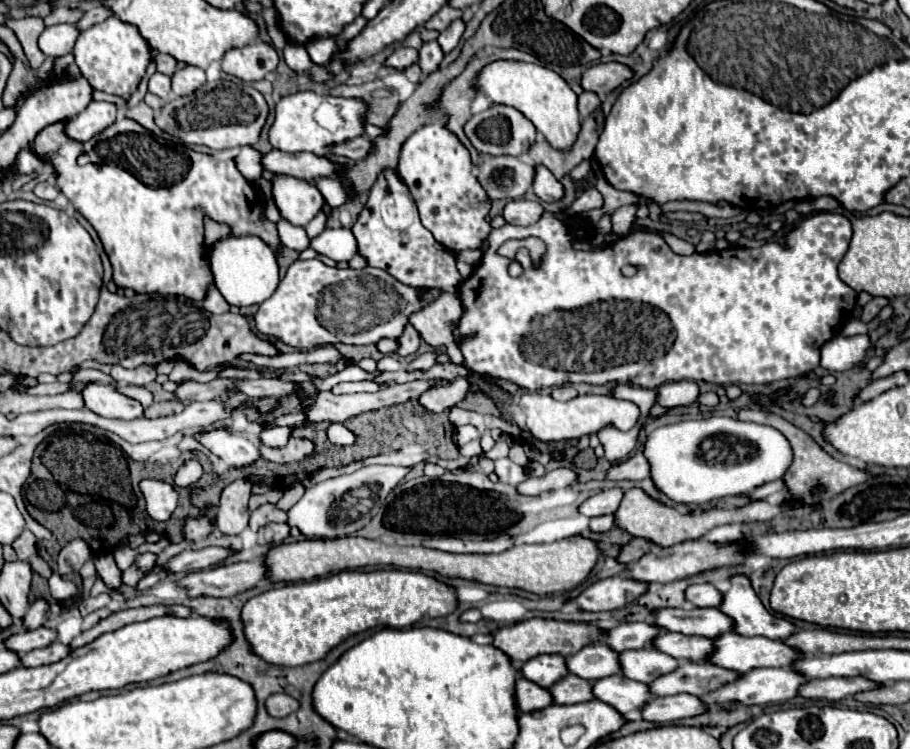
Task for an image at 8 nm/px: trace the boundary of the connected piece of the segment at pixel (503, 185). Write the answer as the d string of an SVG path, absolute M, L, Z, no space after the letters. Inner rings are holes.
M493 157L489 159L489 169L479 171L477 179L495 201L523 197L533 185L533 175L535 167L517 157Z

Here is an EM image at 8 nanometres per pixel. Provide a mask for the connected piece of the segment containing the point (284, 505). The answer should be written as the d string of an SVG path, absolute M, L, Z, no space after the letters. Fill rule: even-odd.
M297 482L284 491L283 497L276 503L276 506L283 511L288 511L304 493L305 488L300 482Z

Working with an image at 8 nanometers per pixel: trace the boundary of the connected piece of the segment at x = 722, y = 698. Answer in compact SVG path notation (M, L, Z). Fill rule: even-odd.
M753 669L745 673L739 681L727 683L719 691L701 697L701 701L707 705L729 701L741 701L745 705L781 703L793 699L801 683L807 681L809 679L801 679L801 675L793 675L793 671L789 669Z

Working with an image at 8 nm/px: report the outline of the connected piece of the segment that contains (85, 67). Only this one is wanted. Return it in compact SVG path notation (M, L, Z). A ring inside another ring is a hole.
M115 15L85 29L75 43L75 63L81 69L81 75L91 83L93 89L105 91L109 95L131 95L141 83L147 65L151 61L151 47L145 43L137 27L131 23L121 23Z

